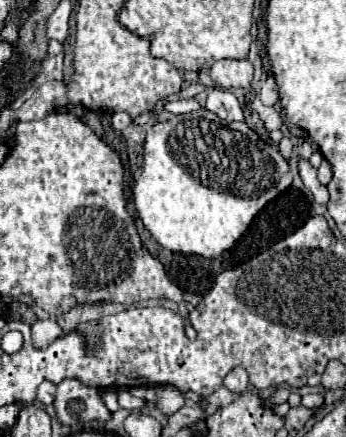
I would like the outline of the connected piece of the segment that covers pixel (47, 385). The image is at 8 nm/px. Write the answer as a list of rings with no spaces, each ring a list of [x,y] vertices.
[[[43,381],[37,389],[37,401],[43,405],[51,405],[55,399],[55,385],[51,381]]]

